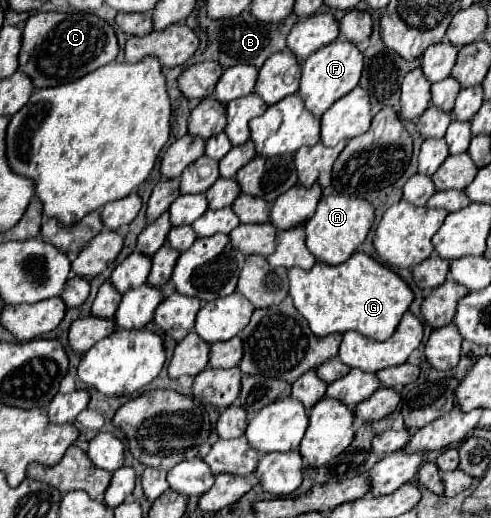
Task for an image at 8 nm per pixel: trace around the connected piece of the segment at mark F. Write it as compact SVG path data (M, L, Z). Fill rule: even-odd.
M335 39L331 45L311 53L305 61L303 61L303 77L301 77L301 85L299 85L299 95L305 101L305 107L315 115L321 117L335 101L339 101L343 95L347 95L361 77L363 71L363 53L357 49L357 45L353 45L351 41L345 39Z

